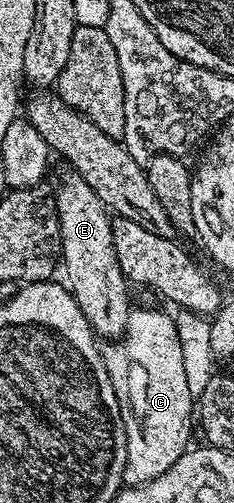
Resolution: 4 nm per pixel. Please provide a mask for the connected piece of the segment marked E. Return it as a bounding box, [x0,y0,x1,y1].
[55,170,130,341]

